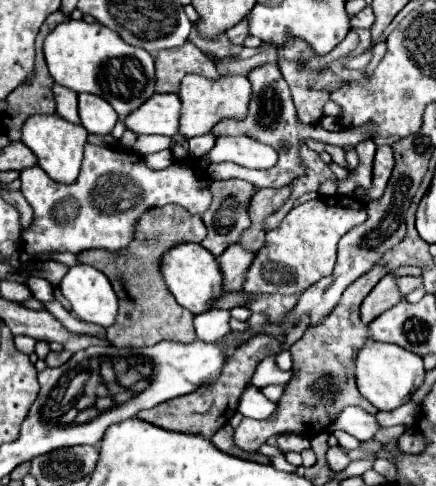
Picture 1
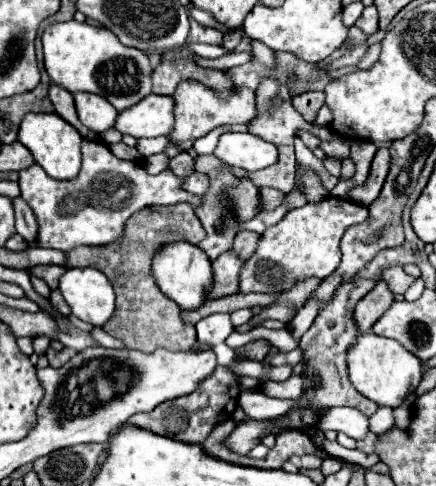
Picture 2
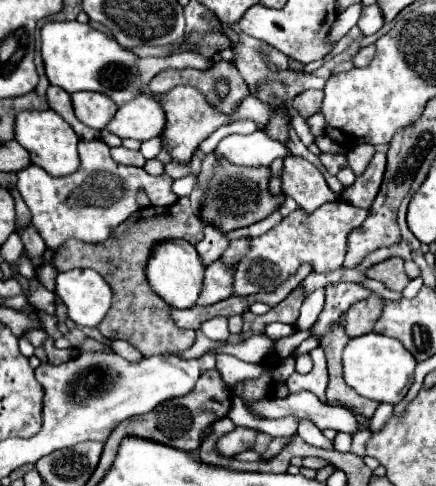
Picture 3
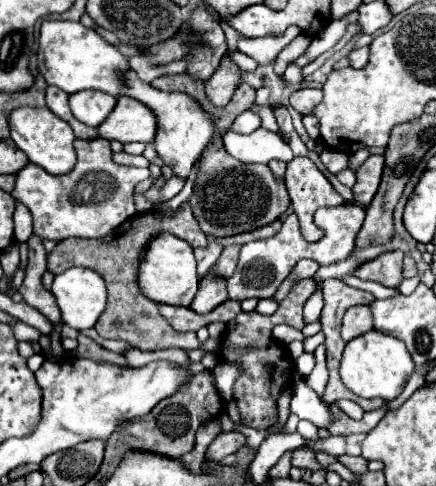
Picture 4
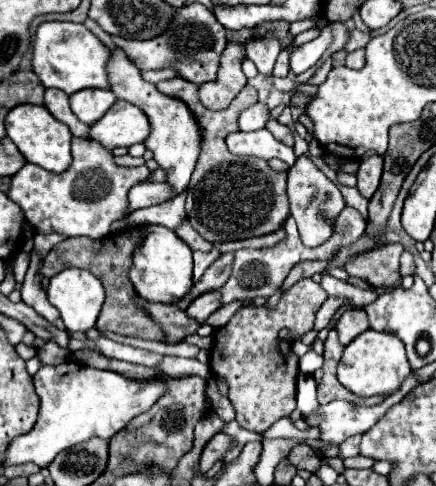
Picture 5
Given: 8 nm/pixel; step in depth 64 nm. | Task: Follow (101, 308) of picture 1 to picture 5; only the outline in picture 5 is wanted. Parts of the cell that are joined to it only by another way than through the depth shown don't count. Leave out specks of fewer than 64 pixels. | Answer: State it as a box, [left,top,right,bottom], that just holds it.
[48,268,104,330]

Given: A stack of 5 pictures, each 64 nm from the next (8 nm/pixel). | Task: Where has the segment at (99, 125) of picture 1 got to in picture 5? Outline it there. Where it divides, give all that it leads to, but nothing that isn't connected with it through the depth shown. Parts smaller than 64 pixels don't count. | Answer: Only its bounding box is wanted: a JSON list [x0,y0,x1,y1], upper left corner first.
[70,88,116,124]

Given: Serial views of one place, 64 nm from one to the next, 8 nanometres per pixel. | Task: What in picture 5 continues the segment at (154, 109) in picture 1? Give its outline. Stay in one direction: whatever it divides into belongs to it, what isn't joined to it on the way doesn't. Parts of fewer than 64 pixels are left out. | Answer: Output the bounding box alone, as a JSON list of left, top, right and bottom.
[88,100,148,150]

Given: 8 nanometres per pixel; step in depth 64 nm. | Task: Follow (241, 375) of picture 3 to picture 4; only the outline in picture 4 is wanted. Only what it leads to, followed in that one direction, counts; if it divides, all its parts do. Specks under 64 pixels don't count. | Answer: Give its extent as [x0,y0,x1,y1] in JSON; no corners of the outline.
[214,364,238,402]

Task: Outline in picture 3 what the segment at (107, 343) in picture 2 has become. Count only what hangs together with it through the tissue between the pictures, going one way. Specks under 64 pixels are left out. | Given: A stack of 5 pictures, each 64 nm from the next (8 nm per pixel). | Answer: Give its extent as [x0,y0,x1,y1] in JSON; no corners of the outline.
[111,340,143,362]

